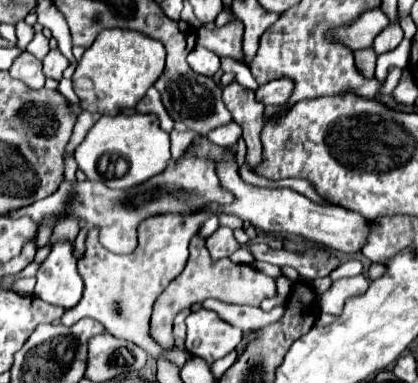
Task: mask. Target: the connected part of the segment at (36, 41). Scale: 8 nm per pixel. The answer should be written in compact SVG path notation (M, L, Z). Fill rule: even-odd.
M36 33L34 39L30 41L30 45L26 47L26 51L32 53L34 57L38 57L38 59L44 59L46 53L50 51L50 47L48 47L48 39L46 39L42 33Z

